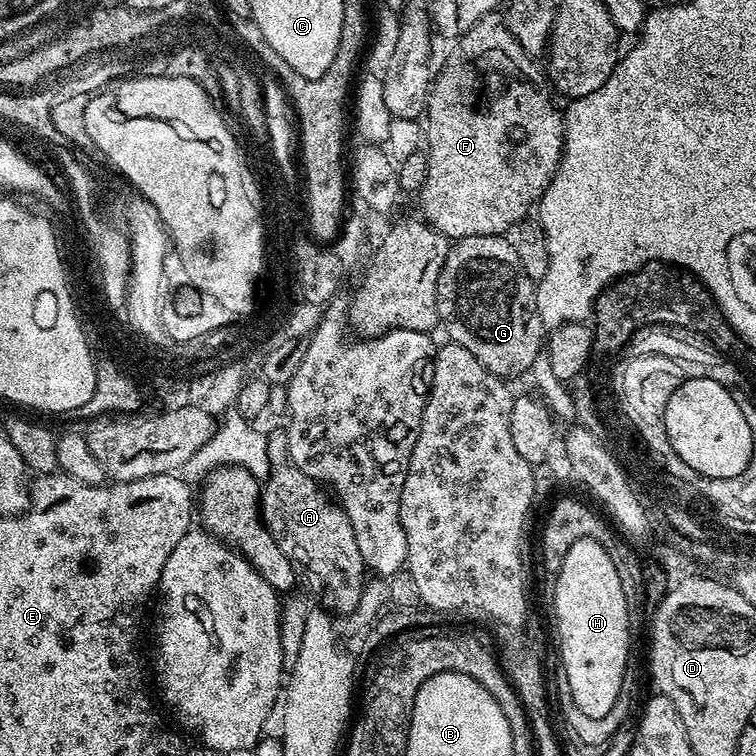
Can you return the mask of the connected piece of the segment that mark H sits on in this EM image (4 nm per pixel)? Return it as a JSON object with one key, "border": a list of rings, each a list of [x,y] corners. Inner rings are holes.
{"border":[[[582,538],[578,542],[574,542],[574,546],[570,546],[570,550],[566,550],[566,558],[562,562],[559,572],[555,573],[554,580],[556,580],[556,593],[552,596],[552,604],[556,607],[556,632],[560,635],[560,660],[564,663],[564,680],[568,683],[569,692],[567,695],[578,705],[578,710],[582,710],[582,714],[586,714],[589,722],[604,719],[607,721],[621,703],[620,691],[624,688],[624,675],[628,672],[628,630],[630,630],[630,623],[626,594],[622,594],[622,582],[618,578],[618,570],[614,570],[614,562],[604,547],[590,538]]]}

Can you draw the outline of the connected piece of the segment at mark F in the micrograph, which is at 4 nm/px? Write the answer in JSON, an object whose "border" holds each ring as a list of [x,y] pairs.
{"border":[[[496,14],[485,16],[470,28],[461,33],[449,47],[450,60],[439,65],[434,79],[431,81],[431,89],[428,94],[426,119],[428,118],[428,128],[426,127],[426,139],[428,141],[428,177],[418,193],[420,199],[419,215],[434,230],[438,230],[449,241],[455,242],[462,238],[471,236],[504,236],[510,226],[525,219],[528,212],[533,211],[534,206],[539,205],[540,197],[548,188],[548,183],[554,178],[556,167],[560,164],[560,158],[564,155],[564,118],[561,109],[555,108],[548,101],[548,96],[532,81],[532,76],[528,73],[528,62],[531,62],[531,55],[523,50],[520,42],[513,38],[506,27],[505,21]]]}

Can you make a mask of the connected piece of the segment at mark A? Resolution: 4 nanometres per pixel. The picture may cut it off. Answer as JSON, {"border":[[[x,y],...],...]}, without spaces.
{"border":[[[287,427],[267,429],[265,436],[272,469],[261,487],[261,520],[282,554],[290,558],[307,584],[316,588],[319,603],[335,615],[347,616],[359,604],[366,583],[366,565],[353,524],[323,485],[292,464]]]}

